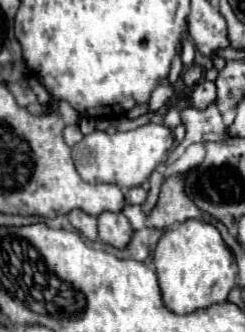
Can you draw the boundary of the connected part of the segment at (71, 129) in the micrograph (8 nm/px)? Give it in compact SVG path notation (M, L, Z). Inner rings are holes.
M67 125L67 127L63 129L63 137L65 137L65 143L67 143L69 147L73 147L75 143L79 143L79 141L83 139L83 135L81 135L81 131L79 131L77 125Z

